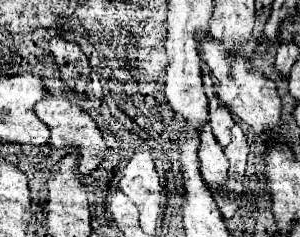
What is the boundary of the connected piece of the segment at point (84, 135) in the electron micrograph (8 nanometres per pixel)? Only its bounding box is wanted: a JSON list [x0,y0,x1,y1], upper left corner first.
[35,94,107,170]

